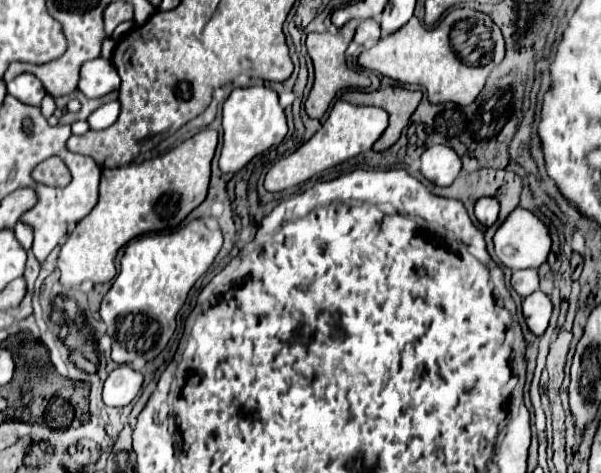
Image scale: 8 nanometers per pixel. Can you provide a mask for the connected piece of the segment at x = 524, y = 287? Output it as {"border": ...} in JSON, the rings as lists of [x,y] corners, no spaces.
{"border":[[[522,269],[522,271],[514,271],[512,281],[510,281],[512,289],[524,299],[530,293],[538,291],[538,273],[534,269]]]}

